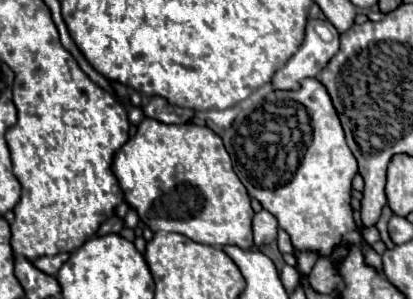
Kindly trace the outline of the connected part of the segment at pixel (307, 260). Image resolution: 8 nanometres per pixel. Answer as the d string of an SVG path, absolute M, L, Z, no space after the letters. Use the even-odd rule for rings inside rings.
M301 250L301 252L297 252L299 272L301 274L309 274L311 268L313 268L313 264L315 264L315 260L317 260L317 252L313 252L313 250Z

